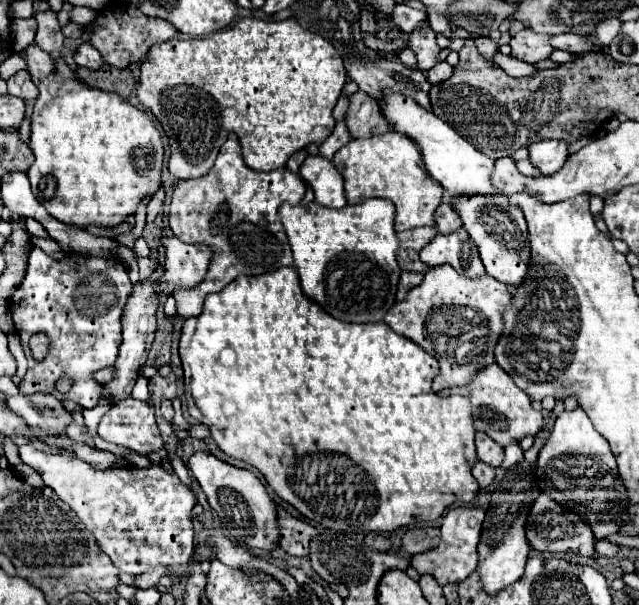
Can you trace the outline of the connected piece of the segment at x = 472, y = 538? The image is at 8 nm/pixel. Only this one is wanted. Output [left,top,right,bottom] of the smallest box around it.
[411,509,485,587]

